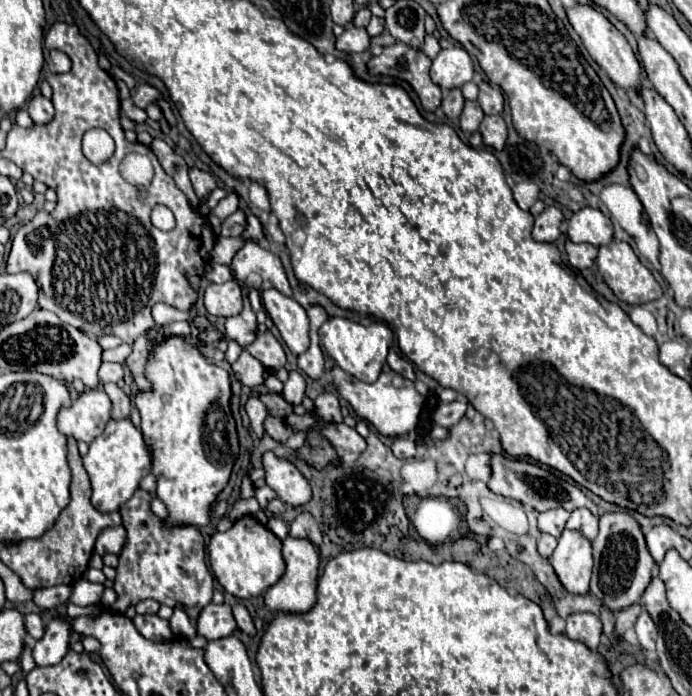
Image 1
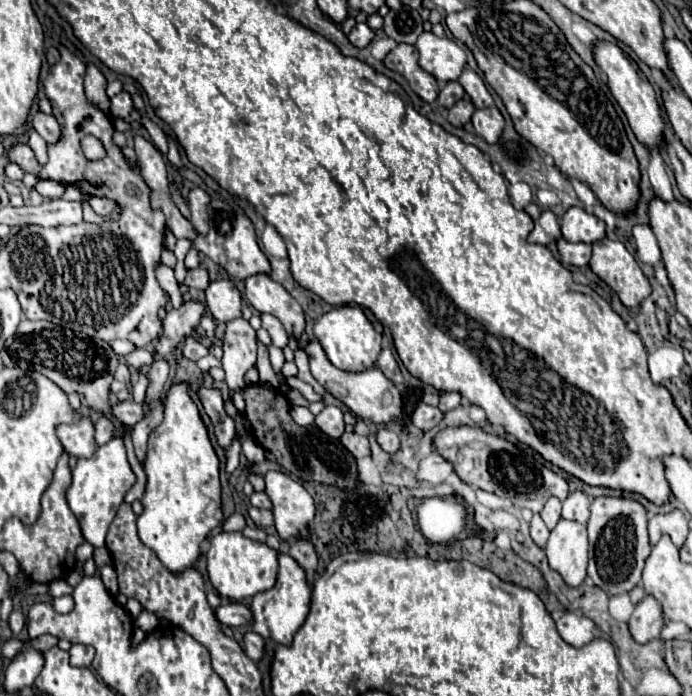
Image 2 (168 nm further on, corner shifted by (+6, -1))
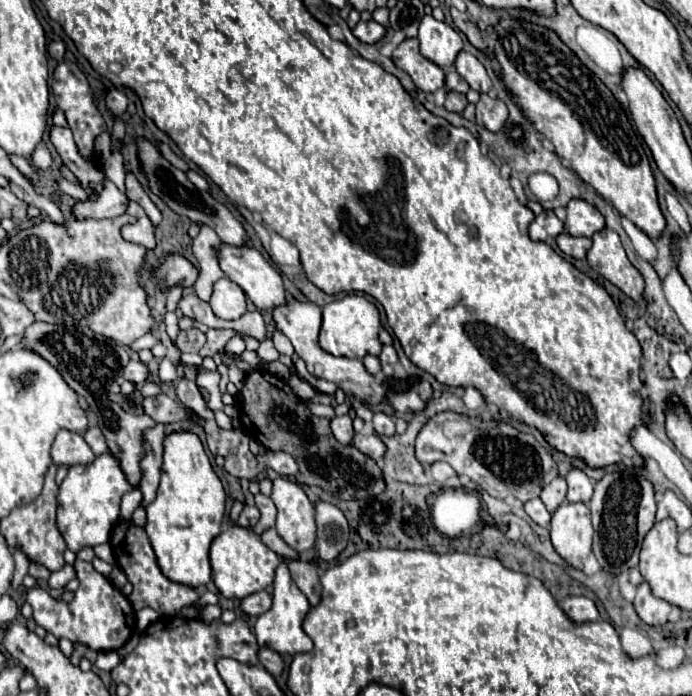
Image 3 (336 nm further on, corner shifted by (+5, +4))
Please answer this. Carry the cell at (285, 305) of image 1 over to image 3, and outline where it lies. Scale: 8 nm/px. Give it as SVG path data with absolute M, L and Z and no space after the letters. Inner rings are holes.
M223 245L219 253L219 263L225 275L245 291L245 295L255 303L259 311L271 311L275 309L275 305L283 305L283 301L287 301L279 271L269 261L265 261L265 257L253 245L245 245L245 247Z

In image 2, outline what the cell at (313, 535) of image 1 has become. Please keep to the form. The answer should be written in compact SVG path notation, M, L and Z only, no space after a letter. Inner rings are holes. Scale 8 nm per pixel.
M294 540L290 544L290 556L306 570L306 578L308 578L308 584L312 588L312 578L316 574L316 562L318 562L314 546L308 540Z

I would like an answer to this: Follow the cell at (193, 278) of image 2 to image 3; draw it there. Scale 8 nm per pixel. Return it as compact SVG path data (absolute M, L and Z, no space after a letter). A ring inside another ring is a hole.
M179 255L167 257L157 273L165 281L167 287L173 287L173 285L191 287L191 285L195 285L197 275L199 275L199 271L187 259L183 259Z

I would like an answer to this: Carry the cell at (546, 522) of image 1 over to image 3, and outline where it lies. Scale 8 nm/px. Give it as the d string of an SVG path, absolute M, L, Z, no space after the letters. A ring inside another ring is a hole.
M557 477L549 485L545 485L545 489L541 491L541 501L545 503L549 513L553 513L565 501L565 493L567 493L567 483L563 477Z

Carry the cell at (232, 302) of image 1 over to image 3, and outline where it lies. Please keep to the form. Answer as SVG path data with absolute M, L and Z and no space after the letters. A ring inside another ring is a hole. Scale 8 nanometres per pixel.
M227 277L219 279L213 285L209 303L213 307L213 313L221 319L239 319L245 313L245 293Z

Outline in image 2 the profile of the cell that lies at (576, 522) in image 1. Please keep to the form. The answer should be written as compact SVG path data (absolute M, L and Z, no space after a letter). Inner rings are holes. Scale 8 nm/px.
M570 492L568 498L564 500L564 508L562 508L562 518L566 520L576 520L586 524L588 522L588 508L590 508L590 496L586 496L584 492Z

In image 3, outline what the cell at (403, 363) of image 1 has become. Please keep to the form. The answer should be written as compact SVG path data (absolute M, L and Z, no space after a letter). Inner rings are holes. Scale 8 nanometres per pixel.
M385 345L383 351L381 351L381 355L379 355L379 359L381 359L381 367L383 367L385 377L393 377L393 373L395 373L395 363L397 363L395 347L393 347L393 345Z

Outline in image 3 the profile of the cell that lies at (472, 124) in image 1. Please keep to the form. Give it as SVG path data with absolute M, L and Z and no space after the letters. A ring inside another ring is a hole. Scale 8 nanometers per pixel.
M447 93L445 99L445 109L453 111L453 113L463 113L463 109L467 107L467 99L463 93Z

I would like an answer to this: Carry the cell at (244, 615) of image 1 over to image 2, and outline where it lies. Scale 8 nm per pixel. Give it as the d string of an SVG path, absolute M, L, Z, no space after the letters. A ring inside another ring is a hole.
M248 632L248 634L244 636L244 644L246 644L246 654L248 654L248 658L254 660L254 662L260 662L262 656L264 656L264 646L266 646L264 638L262 638L260 634L256 634L256 632Z

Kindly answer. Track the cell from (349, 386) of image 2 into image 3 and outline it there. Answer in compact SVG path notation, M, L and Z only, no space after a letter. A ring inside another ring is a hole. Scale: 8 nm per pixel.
M287 299L285 305L273 309L273 319L277 329L281 329L289 341L295 347L295 353L307 363L307 371L315 377L323 377L327 381L335 381L337 387L345 391L345 395L351 395L355 401L363 405L379 405L385 401L385 387L375 381L375 377L365 369L363 361L359 359L347 359L347 357L333 357L325 353L319 347L319 327L321 327L321 309L315 303L309 301L297 301L297 299Z

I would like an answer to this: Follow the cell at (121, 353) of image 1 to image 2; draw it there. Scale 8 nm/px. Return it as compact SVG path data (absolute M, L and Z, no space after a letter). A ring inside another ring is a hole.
M138 348L136 352L132 352L130 356L128 356L128 364L130 366L142 366L142 364L152 364L154 362L154 354L152 352L148 352L148 350L144 350L144 348Z

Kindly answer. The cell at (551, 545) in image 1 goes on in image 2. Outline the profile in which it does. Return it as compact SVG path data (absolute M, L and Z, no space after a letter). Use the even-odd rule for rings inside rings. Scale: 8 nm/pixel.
M534 514L534 518L530 520L530 534L532 534L532 540L534 540L540 548L546 546L546 540L548 540L548 536L550 536L550 530L548 530L546 524L542 522L540 514Z

